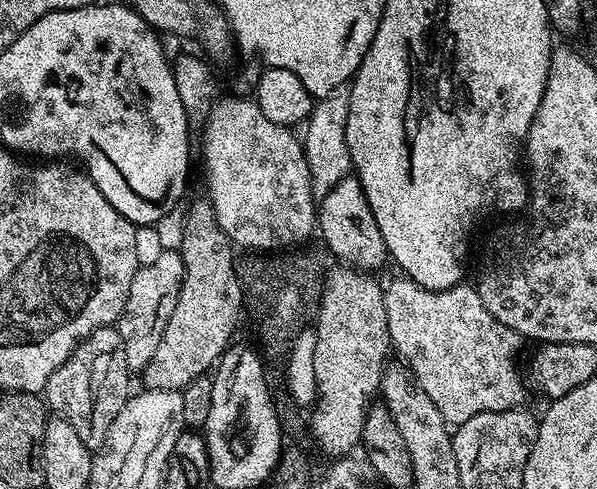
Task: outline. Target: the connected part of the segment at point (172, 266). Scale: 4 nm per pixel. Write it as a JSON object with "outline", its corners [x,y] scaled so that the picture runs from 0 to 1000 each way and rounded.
{"outline":[[[275,513],[266,534],[245,546],[231,544],[226,575],[219,575],[219,599],[213,599],[213,624],[206,624],[203,650],[193,663],[206,689],[206,714],[213,722],[218,761],[241,761],[253,730],[260,730],[260,714],[266,714],[273,673],[280,673],[280,654],[293,632],[308,556],[310,544],[296,513]]]}

